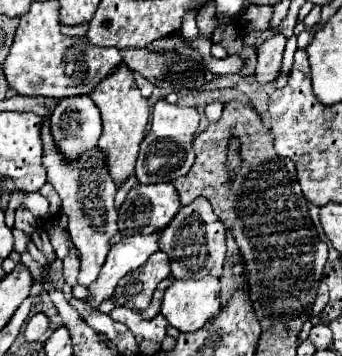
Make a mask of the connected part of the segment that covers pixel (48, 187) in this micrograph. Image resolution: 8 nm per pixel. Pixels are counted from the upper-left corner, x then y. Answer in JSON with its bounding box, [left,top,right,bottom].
[40,182,60,218]

